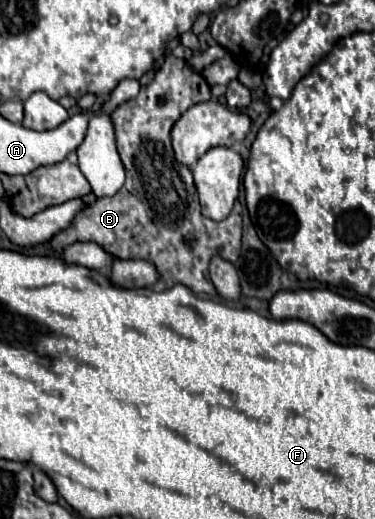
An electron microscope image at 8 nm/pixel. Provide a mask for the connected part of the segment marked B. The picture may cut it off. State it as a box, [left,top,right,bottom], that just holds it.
[48,55,242,297]

